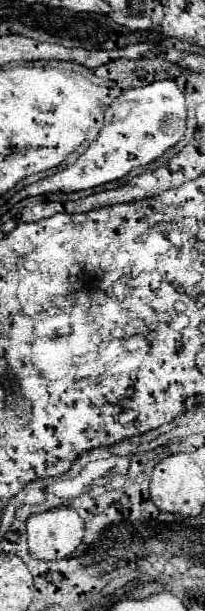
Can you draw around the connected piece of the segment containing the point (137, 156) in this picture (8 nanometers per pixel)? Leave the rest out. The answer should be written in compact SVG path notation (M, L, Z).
M156 80L156 82L150 82L150 84L140 86L140 88L124 90L124 94L120 94L118 98L114 98L114 102L108 106L104 128L98 134L98 138L86 148L86 152L77 158L69 155L64 163L51 168L54 170L53 174L35 182L39 186L39 195L66 193L69 190L84 190L84 188L100 186L100 184L106 184L106 182L114 182L114 180L122 178L124 174L128 174L132 168L146 166L152 160L160 158L168 148L172 148L184 136L184 132L186 132L184 90L182 90L182 86L176 80Z

